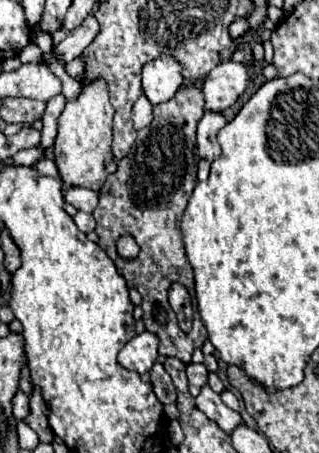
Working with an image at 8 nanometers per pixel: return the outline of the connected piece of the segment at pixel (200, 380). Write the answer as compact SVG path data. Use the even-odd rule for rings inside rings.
M189 364L187 366L187 378L189 378L189 392L193 396L199 394L199 390L207 384L207 368L203 364Z

